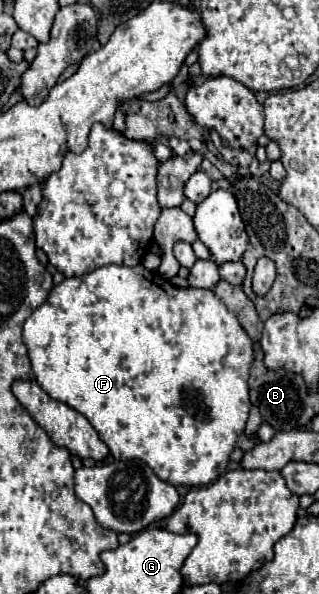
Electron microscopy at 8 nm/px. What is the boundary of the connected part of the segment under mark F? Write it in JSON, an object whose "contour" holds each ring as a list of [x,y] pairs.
{"contour":[[[142,264],[100,266],[90,274],[64,278],[60,284],[56,284],[50,290],[46,302],[38,306],[24,322],[24,344],[28,348],[32,372],[36,376],[36,382],[42,386],[42,390],[46,390],[52,398],[80,410],[96,428],[100,438],[108,444],[116,460],[128,460],[128,458],[144,460],[160,480],[174,486],[206,486],[226,472],[230,452],[234,450],[238,436],[244,432],[248,412],[250,412],[248,370],[250,370],[254,350],[252,350],[252,340],[242,330],[236,316],[228,312],[228,308],[214,296],[212,290],[198,290],[190,286],[178,288],[170,280],[162,280],[158,272],[146,270]]]}

